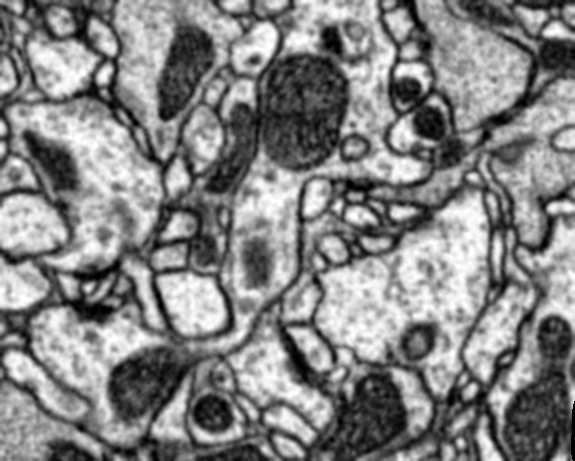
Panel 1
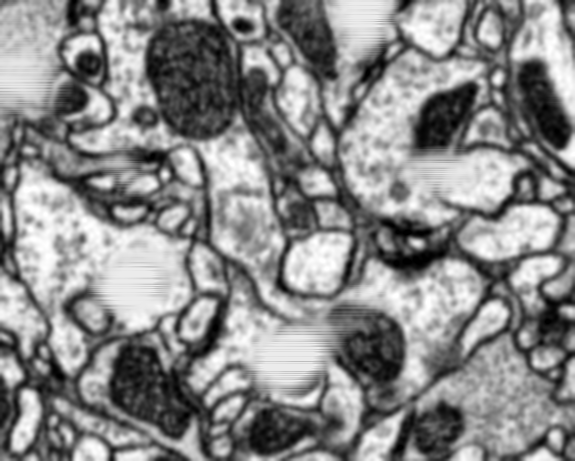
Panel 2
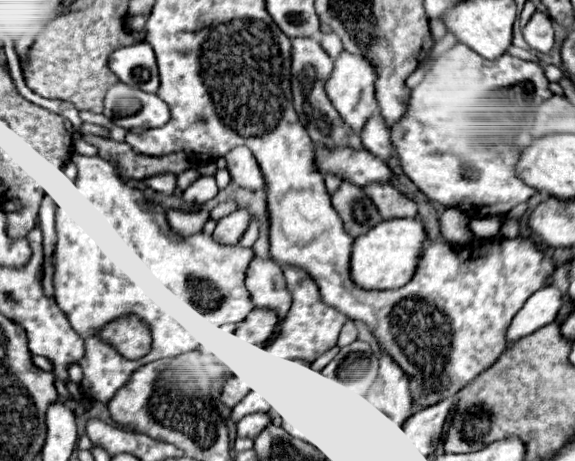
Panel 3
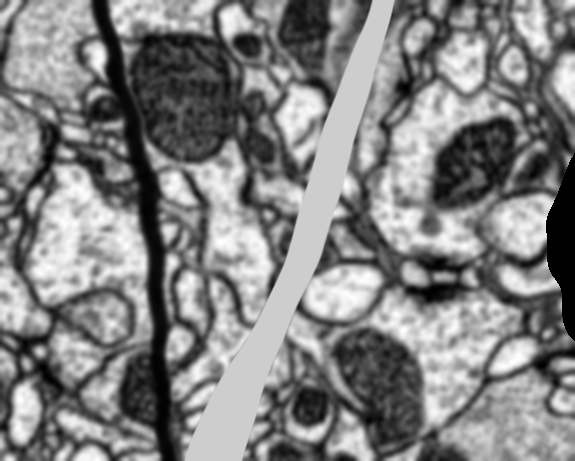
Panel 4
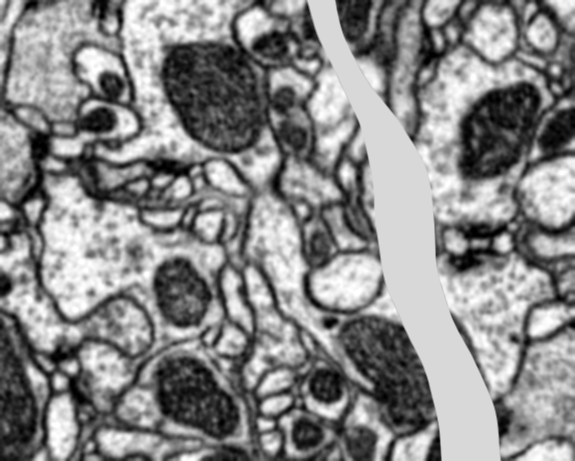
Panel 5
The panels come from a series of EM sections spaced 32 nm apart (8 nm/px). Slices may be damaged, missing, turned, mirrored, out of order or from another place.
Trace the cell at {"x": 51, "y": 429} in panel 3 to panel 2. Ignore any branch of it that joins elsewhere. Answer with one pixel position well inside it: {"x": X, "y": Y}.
{"x": 31, "y": 407}

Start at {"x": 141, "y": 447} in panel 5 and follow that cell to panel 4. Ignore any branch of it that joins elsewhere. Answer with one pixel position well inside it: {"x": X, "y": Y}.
{"x": 81, "y": 427}

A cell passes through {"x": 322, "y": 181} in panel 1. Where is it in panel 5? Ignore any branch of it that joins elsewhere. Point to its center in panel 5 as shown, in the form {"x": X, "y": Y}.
{"x": 221, "y": 176}

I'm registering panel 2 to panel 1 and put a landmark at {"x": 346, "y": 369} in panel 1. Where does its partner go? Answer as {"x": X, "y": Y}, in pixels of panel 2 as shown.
{"x": 163, "y": 338}

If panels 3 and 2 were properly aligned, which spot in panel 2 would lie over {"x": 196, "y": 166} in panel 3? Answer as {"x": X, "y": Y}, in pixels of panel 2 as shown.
{"x": 140, "y": 163}

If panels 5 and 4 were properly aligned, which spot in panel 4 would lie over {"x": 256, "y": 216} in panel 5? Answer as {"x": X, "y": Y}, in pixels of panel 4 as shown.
{"x": 217, "y": 227}

